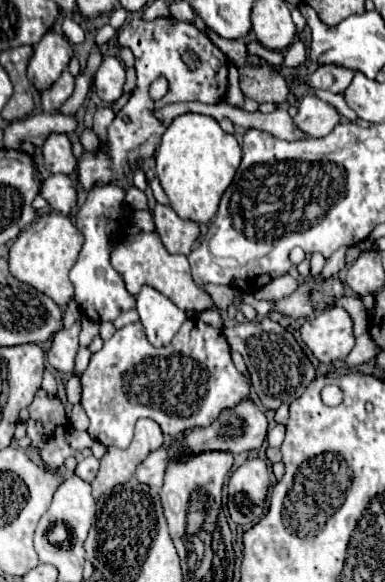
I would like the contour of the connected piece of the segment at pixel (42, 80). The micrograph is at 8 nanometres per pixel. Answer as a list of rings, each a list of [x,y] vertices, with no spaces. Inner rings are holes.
[[[48,31],[38,45],[34,45],[34,55],[28,63],[28,79],[42,93],[52,87],[60,77],[72,57],[72,47],[64,35]]]

